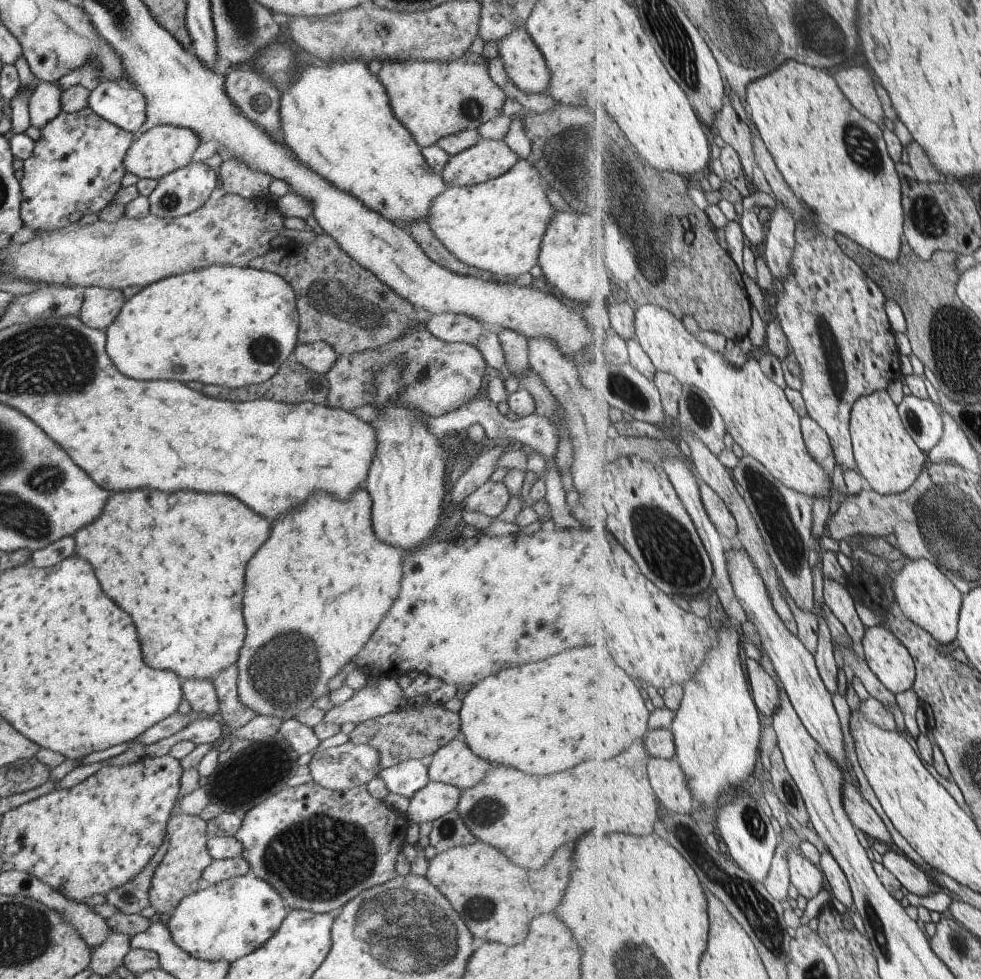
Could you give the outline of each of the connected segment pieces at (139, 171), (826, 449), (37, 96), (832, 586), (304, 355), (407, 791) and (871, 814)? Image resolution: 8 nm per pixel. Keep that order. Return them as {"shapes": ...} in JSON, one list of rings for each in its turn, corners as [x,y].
{"shapes":[[[[157,125],[141,130],[140,133],[139,137],[133,138],[123,159],[126,172],[135,174],[139,178],[158,179],[183,168],[186,164],[191,163],[191,154],[200,144],[198,136],[194,135],[194,132],[189,128]]],[[[807,416],[802,419],[802,432],[812,457],[825,469],[825,472],[828,472],[830,477],[833,476],[837,462],[827,431],[815,422],[813,417]]],[[[40,81],[27,101],[29,124],[38,130],[60,111],[60,90],[55,83]]],[[[825,579],[823,584],[823,598],[825,606],[829,607],[835,616],[845,625],[847,632],[857,645],[861,645],[866,633],[866,626],[861,622],[857,608],[855,608],[855,596],[845,585],[835,580]]],[[[313,341],[305,345],[295,345],[291,358],[302,364],[308,371],[324,375],[335,362],[334,350],[321,341]]],[[[409,759],[395,766],[384,766],[377,776],[383,780],[389,793],[411,797],[429,782],[426,766],[424,759]]],[[[846,779],[844,784],[844,805],[853,824],[859,828],[871,841],[880,840],[888,847],[893,847],[891,834],[881,820],[881,816],[875,812],[875,808],[861,796],[855,784]]]]}

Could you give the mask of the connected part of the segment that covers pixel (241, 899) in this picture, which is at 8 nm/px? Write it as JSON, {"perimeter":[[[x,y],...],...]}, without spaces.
{"perimeter":[[[249,874],[230,878],[210,887],[202,885],[193,894],[183,897],[173,909],[173,914],[167,922],[167,928],[173,942],[193,958],[209,962],[227,961],[232,963],[239,957],[253,952],[266,940],[269,940],[287,912],[287,906],[280,894],[264,880]]]}

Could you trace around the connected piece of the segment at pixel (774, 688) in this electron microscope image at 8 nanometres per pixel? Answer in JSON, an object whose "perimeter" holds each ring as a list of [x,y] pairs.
{"perimeter":[[[748,657],[744,659],[756,705],[761,714],[772,717],[780,707],[779,685],[758,660]]]}

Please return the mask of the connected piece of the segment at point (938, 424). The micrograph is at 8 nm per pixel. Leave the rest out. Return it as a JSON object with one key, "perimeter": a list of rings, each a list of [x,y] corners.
{"perimeter":[[[915,395],[904,396],[898,407],[909,434],[921,450],[929,454],[929,450],[944,437],[944,418],[940,408],[931,398],[922,399]]]}

